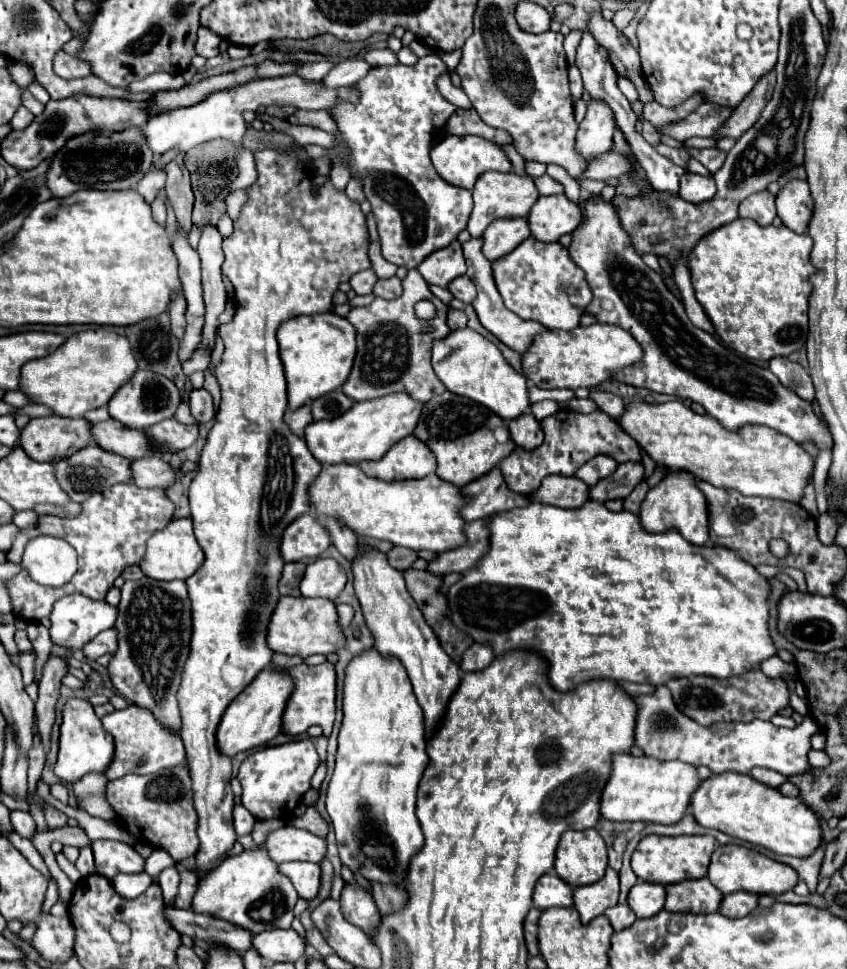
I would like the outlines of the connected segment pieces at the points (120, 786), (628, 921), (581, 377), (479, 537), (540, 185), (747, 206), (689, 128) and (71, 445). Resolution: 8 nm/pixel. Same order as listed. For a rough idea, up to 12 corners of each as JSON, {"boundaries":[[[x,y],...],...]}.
{"boundaries":[[[177,765],[107,781],[137,841],[175,861],[199,849],[191,777]],[[627,905],[605,911],[615,931],[631,927],[637,919]],[[621,327],[545,331],[521,355],[541,389],[593,389],[639,361]],[[485,519],[463,527],[467,543],[443,551],[427,571],[463,573],[489,549]],[[549,175],[537,177],[541,195],[563,193],[563,185]],[[753,193],[739,205],[739,217],[761,227],[775,219],[775,197]],[[701,103],[657,133],[685,141],[713,137],[731,109]],[[31,419],[19,445],[31,459],[67,459],[91,443],[85,419]]]}

